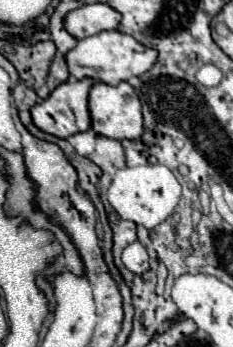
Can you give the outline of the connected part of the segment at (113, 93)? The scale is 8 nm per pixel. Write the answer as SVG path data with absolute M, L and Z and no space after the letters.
M95 83L89 91L91 129L111 139L139 139L143 133L141 103L129 83L115 87Z

